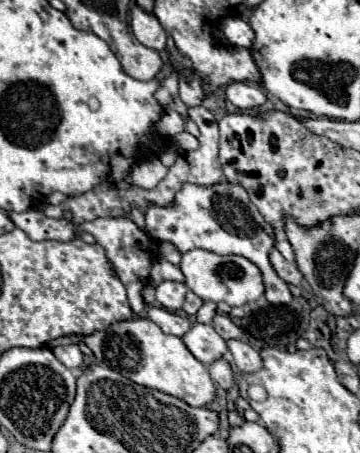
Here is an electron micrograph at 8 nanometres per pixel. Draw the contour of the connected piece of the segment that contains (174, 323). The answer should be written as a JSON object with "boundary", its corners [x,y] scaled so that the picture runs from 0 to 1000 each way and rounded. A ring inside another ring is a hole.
{"boundary":[[[436,675],[414,680],[408,698],[414,698],[414,706],[431,711],[458,737],[481,737],[481,742],[497,742],[497,746],[508,746],[508,737],[514,737],[514,733],[525,728],[525,720],[531,720],[514,698],[486,693],[486,689],[469,689],[469,684],[458,684],[458,680],[436,680]]]}

